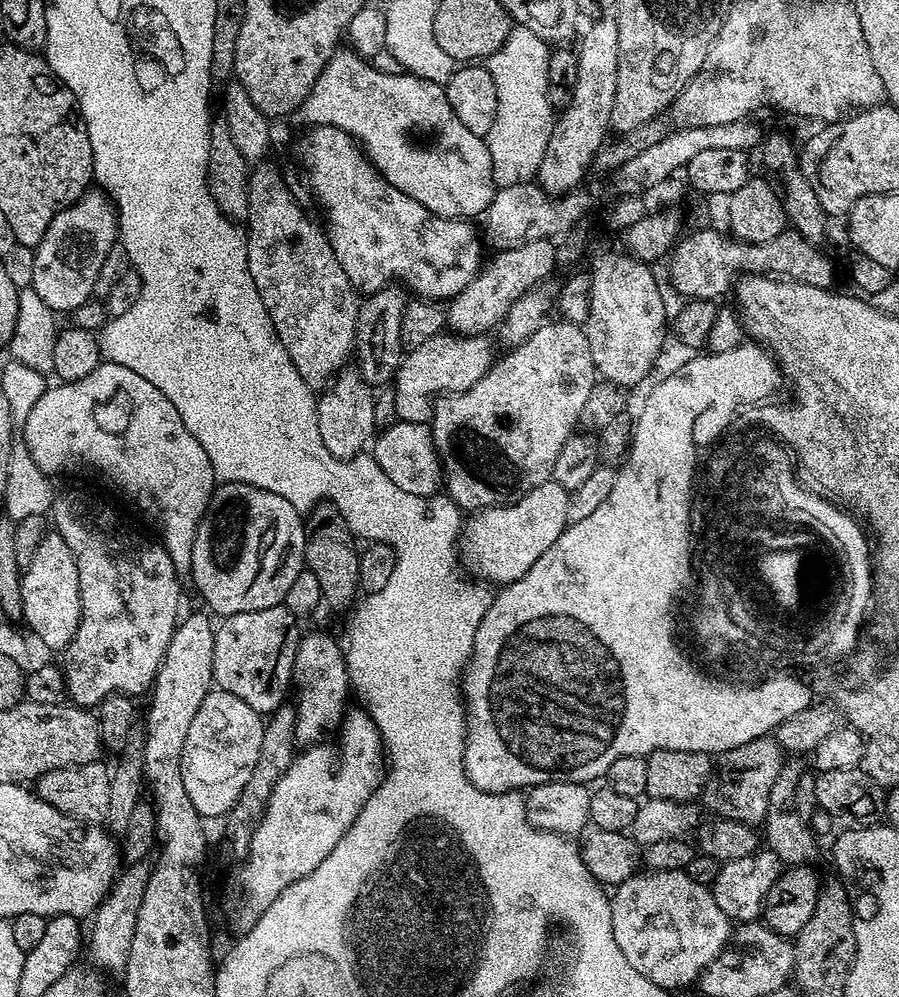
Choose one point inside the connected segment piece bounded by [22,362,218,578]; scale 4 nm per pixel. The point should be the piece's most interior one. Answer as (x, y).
(113, 421)

